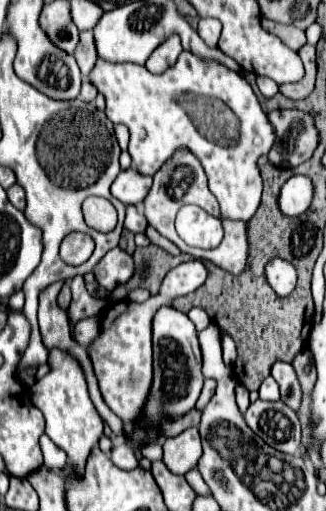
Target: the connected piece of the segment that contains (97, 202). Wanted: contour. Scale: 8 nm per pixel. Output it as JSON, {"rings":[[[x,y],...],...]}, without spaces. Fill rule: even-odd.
{"rings":[[[87,197],[83,201],[83,217],[85,223],[95,231],[111,231],[117,225],[117,211],[115,207],[101,197]]]}

